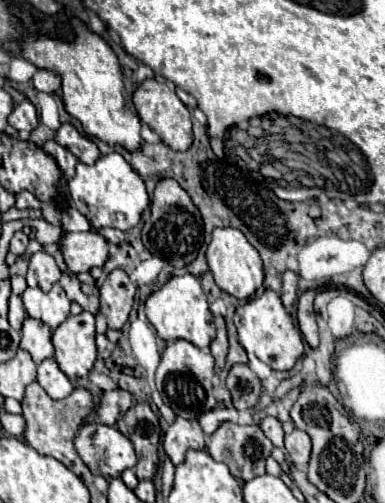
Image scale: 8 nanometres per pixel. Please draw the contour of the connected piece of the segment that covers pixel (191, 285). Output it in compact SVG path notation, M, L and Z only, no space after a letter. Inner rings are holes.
M192 274L172 276L160 290L152 292L150 298L146 300L146 316L150 324L156 328L158 336L166 342L182 338L196 344L198 348L208 348L216 334L204 288L200 284L200 278Z

